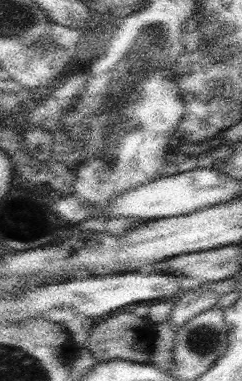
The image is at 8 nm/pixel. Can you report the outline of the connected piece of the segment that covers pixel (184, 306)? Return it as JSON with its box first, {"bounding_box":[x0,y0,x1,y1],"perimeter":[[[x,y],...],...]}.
{"bounding_box":[169,290,220,331],"perimeter":[[[191,290],[182,292],[182,296],[175,302],[169,321],[179,331],[187,321],[193,320],[203,311],[209,310],[219,301],[220,296],[215,291]]]}

